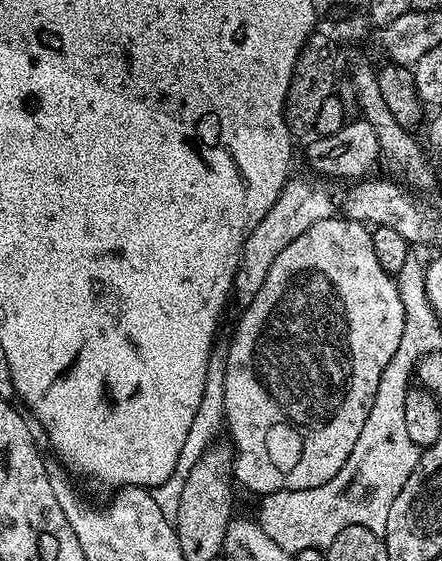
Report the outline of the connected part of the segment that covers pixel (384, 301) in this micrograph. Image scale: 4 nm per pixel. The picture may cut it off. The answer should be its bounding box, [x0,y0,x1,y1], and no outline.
[225,214,406,494]

